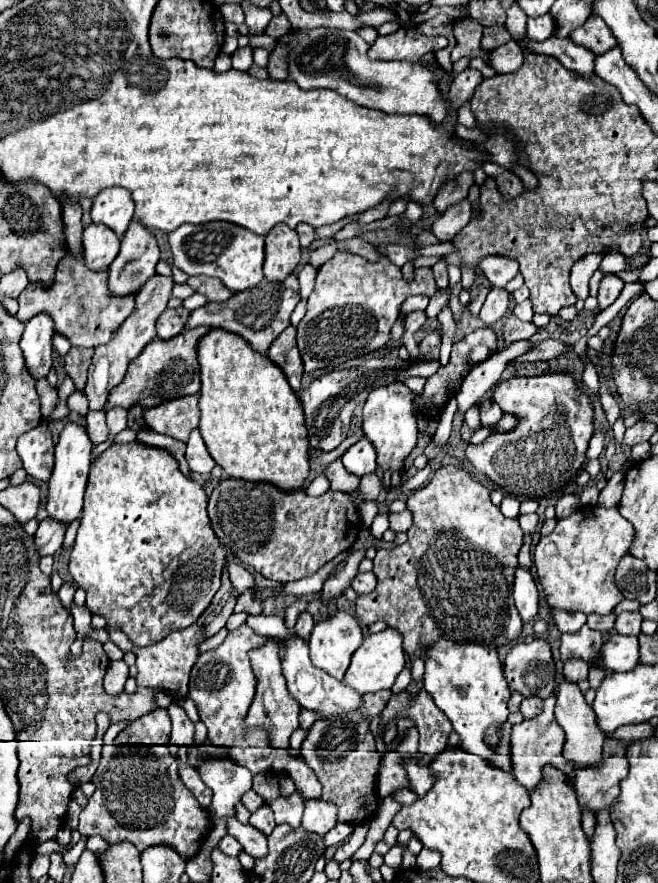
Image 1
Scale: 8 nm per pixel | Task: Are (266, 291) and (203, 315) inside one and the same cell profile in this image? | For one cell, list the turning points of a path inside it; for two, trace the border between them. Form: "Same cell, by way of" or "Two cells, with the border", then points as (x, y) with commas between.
Same cell, by way of (233, 305)

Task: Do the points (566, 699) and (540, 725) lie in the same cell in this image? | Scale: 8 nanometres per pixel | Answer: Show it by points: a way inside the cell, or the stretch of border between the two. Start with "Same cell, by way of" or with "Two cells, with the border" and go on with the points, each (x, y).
Two cells, with the border (555, 695), (555, 718), (565, 733), (562, 755), (566, 758), (566, 761), (574, 764), (575, 769)

